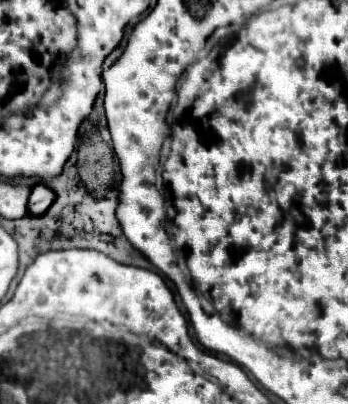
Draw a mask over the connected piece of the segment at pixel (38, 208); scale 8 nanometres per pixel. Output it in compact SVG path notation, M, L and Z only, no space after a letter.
M35 185L33 193L29 197L29 213L31 215L41 215L51 207L53 201L55 201L55 191L53 189L49 189L47 185Z

